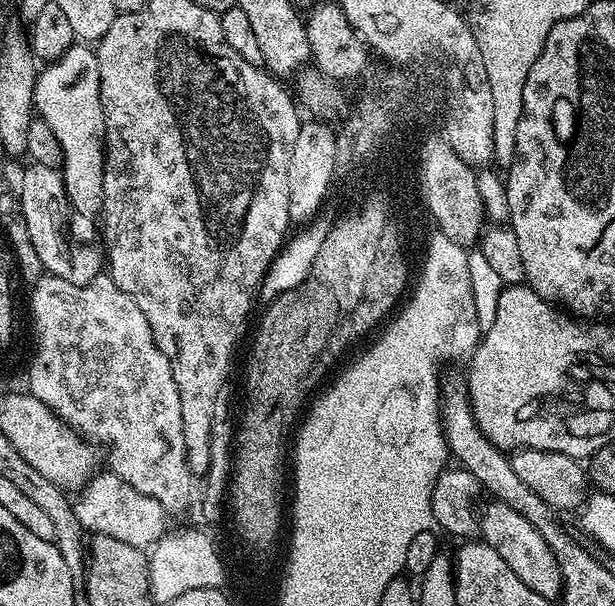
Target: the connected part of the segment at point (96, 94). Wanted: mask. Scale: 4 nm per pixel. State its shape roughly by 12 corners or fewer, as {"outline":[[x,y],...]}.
{"outline":[[74,45],[36,76],[36,111],[64,154],[71,236],[104,205],[98,57]]}

